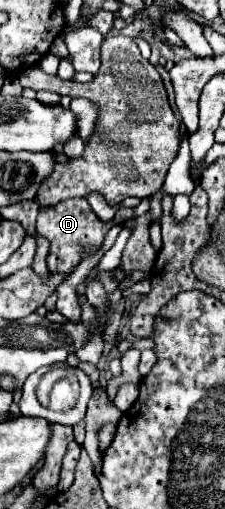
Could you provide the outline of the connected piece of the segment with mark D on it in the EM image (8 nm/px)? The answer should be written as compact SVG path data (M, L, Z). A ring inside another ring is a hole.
M72 198L72 200L62 200L54 208L40 212L38 214L38 234L46 236L50 242L50 252L48 252L48 270L50 272L74 272L74 268L88 256L100 250L108 230L116 224L122 224L126 218L116 216L114 220L100 220L94 210L88 206L84 198Z

